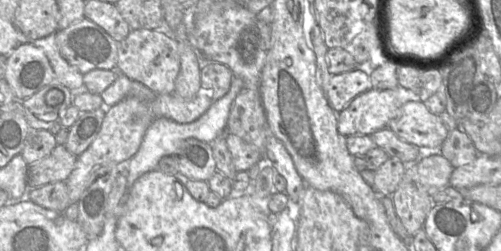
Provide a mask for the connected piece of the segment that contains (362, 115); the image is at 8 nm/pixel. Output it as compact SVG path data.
M399 89L375 90L357 96L337 115L338 132L345 136L371 136L387 128L403 104Z

